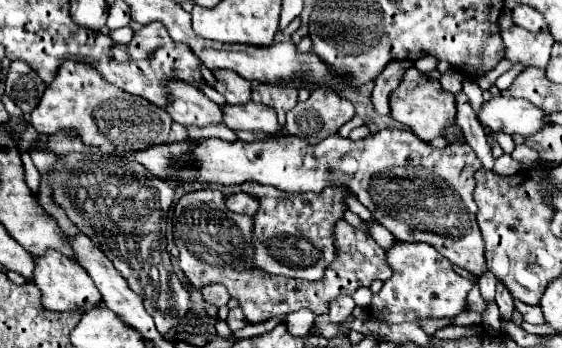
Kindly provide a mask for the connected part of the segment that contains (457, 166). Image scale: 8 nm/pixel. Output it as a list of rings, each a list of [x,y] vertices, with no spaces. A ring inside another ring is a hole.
[[[384,129],[366,139],[350,141],[340,135],[330,135],[328,139],[310,145],[304,139],[294,135],[284,137],[270,137],[264,141],[224,141],[224,139],[184,139],[180,143],[162,143],[142,151],[122,151],[114,149],[106,153],[110,157],[134,159],[142,163],[152,175],[166,179],[172,187],[176,185],[192,185],[200,183],[206,187],[222,187],[222,185],[242,185],[246,181],[254,181],[260,185],[272,185],[286,193],[318,193],[326,187],[346,187],[350,189],[360,203],[372,213],[372,217],[384,225],[398,241],[408,243],[428,243],[438,249],[446,259],[454,265],[470,271],[476,277],[482,277],[486,271],[484,263],[484,241],[480,229],[476,225],[476,203],[474,203],[474,173],[482,167],[476,159],[476,153],[470,145],[448,145],[444,149],[436,149],[426,141],[418,139],[410,131],[400,129]],[[192,155],[190,159],[182,161],[178,157]]]

